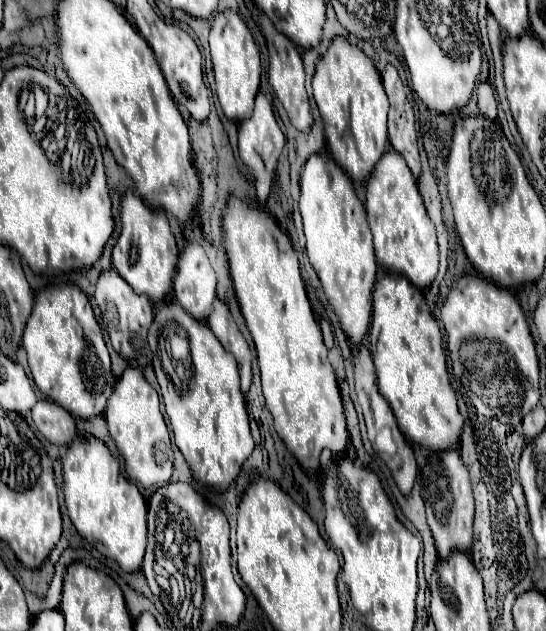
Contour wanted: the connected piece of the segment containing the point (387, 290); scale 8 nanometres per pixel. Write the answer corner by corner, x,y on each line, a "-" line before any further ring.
383,275
375,283
373,319
371,319
371,327
369,327
369,335
367,335
367,347
373,353
379,391
387,399
387,403
391,405
391,409
397,417
397,425
399,425
401,433
405,435
405,439
419,443
423,447
435,449
435,451
451,449
459,441
463,417
457,411
457,397
455,397
451,383
449,383
447,361
445,361
439,325
431,317
423,293
415,285
411,285
411,281
407,277

